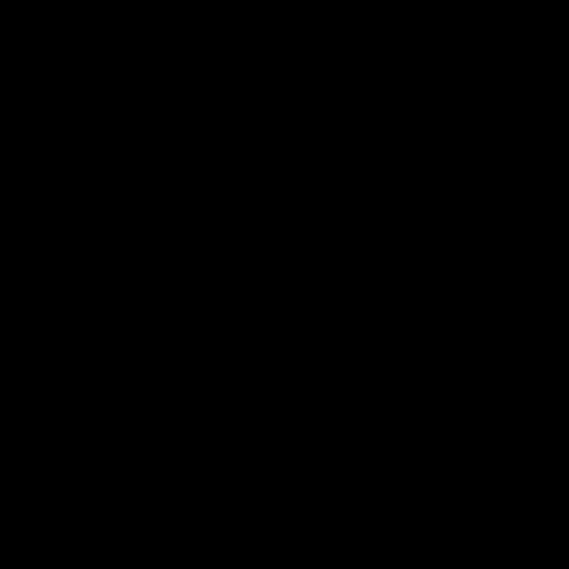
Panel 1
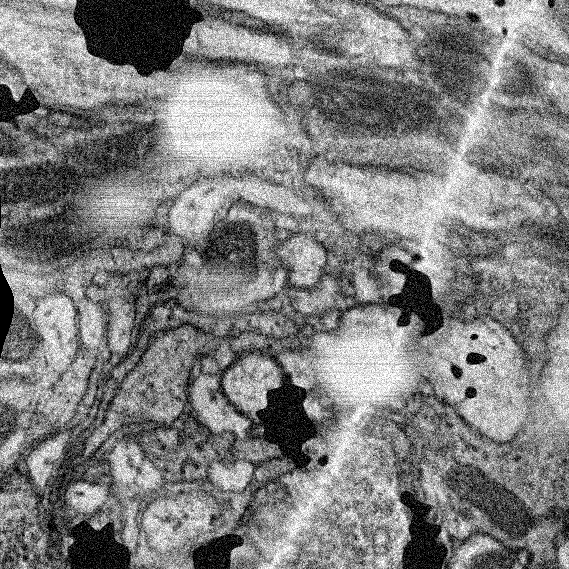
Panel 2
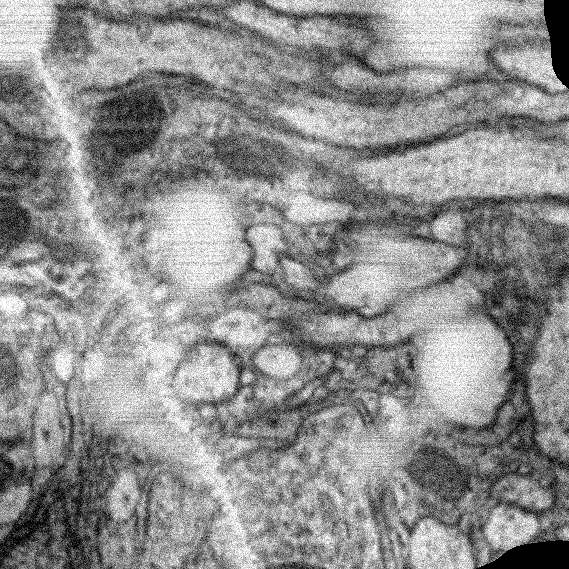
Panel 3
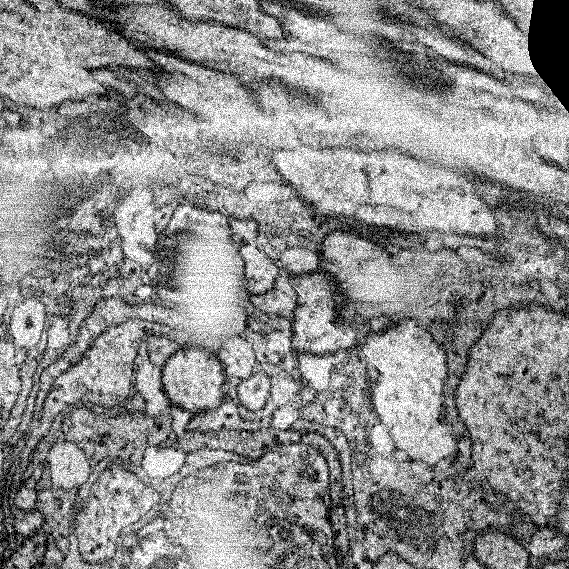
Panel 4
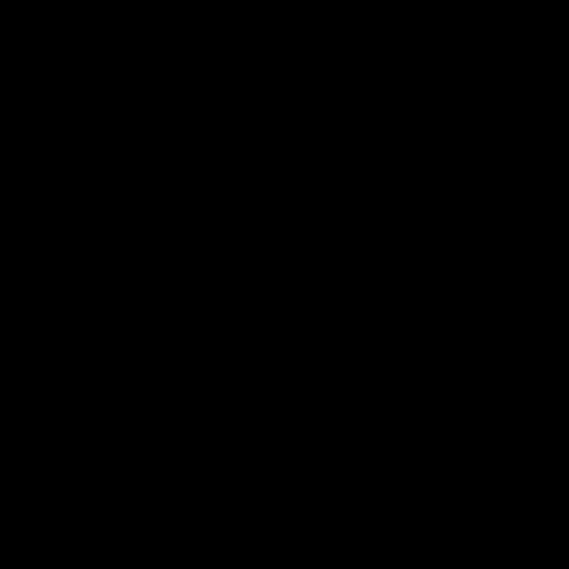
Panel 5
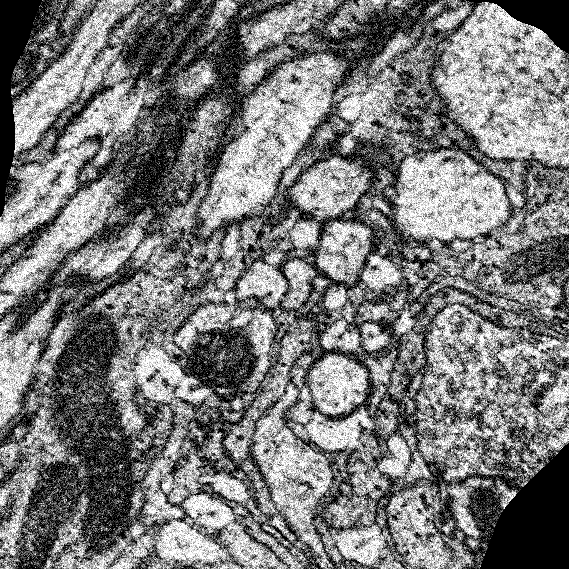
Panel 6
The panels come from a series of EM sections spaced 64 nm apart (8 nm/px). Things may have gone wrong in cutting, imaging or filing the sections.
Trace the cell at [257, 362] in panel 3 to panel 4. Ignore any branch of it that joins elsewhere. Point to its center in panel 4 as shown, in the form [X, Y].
[253, 395]

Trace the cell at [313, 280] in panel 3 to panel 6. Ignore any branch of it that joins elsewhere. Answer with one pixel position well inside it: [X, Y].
[301, 276]

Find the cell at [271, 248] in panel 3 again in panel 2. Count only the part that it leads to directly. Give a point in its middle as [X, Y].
[305, 260]

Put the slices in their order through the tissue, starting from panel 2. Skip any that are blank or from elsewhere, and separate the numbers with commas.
2, 6, 4, 3

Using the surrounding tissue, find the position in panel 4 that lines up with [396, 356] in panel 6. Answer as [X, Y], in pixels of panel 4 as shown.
[246, 426]

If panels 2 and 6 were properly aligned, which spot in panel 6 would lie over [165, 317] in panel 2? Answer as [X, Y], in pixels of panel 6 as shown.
[238, 439]

